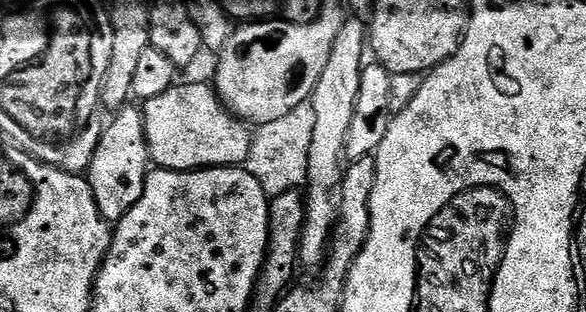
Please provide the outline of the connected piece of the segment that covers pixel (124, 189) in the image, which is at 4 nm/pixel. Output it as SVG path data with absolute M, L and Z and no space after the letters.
M122 107L112 114L113 122L101 130L99 147L93 156L93 162L87 170L87 180L95 195L95 203L106 221L120 221L143 195L145 177L151 168L149 144L145 138L145 115L140 108Z

